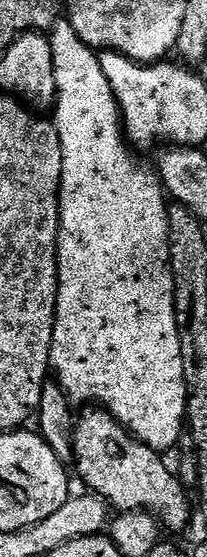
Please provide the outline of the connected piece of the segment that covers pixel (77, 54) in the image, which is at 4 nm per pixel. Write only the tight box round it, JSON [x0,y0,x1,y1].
[49,21,186,453]

